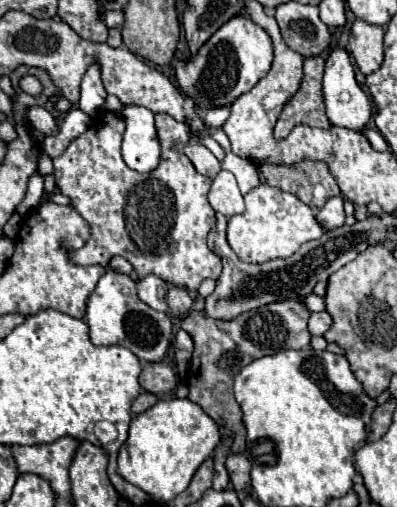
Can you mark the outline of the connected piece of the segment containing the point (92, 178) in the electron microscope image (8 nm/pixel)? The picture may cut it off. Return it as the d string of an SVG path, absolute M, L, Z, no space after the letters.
M106 111L98 121L94 121L88 127L84 135L70 141L64 155L54 159L56 187L60 189L60 193L72 199L74 209L88 223L90 237L84 243L84 247L78 249L78 253L84 259L84 265L108 267L110 259L120 255L132 263L136 281L144 279L146 275L156 275L170 285L196 291L204 279L218 279L222 273L220 257L212 253L206 245L208 233L212 231L212 227L216 227L216 213L206 199L212 179L200 175L186 155L180 155L178 151L172 149L172 143L176 141L186 143L190 139L186 123L178 123L170 115L156 115L156 129L158 129L160 147L162 147L160 165L152 173L144 173L144 175L136 173L128 169L120 153L122 135L124 135L124 119L118 113Z

